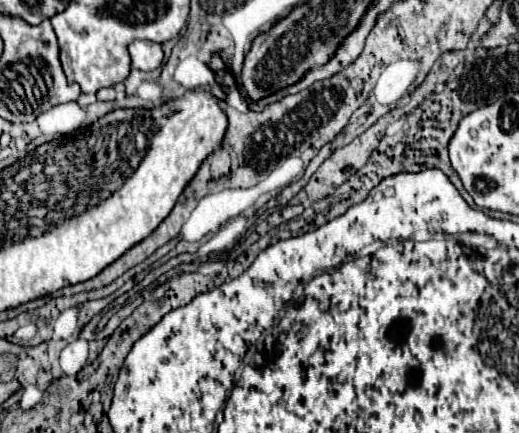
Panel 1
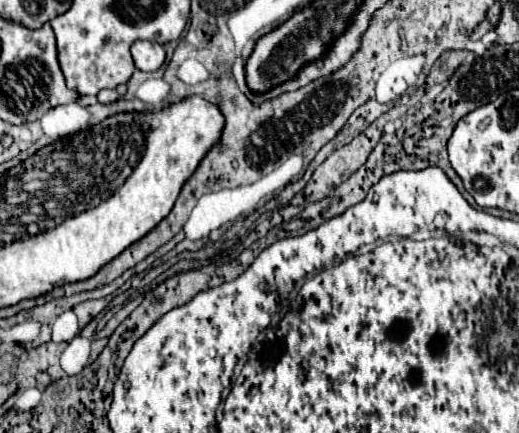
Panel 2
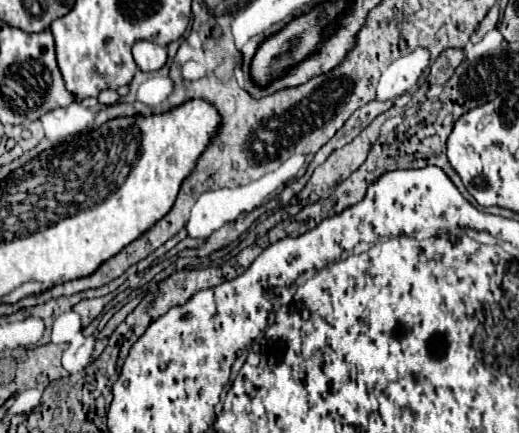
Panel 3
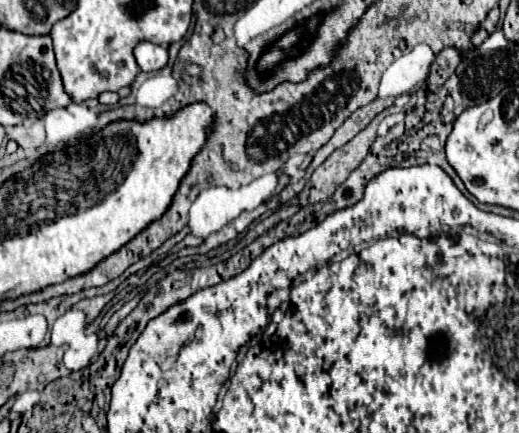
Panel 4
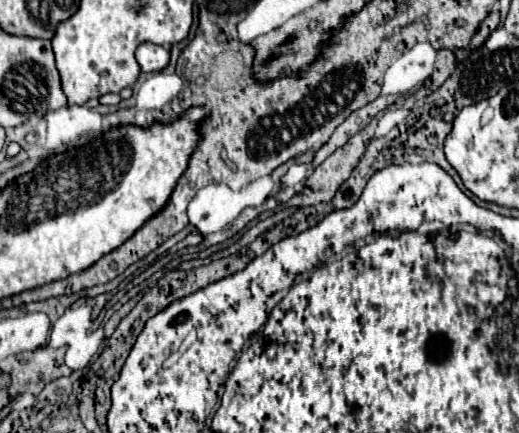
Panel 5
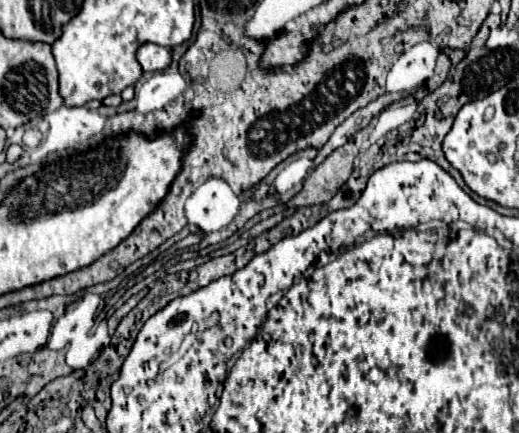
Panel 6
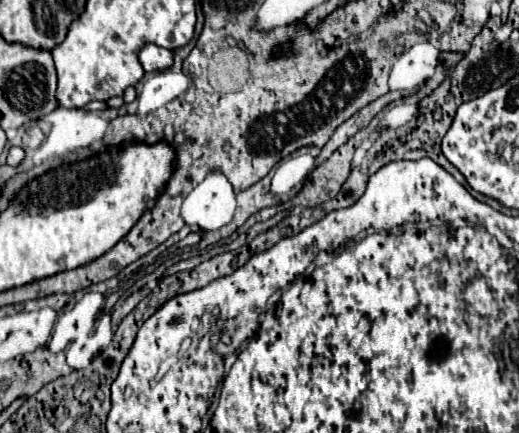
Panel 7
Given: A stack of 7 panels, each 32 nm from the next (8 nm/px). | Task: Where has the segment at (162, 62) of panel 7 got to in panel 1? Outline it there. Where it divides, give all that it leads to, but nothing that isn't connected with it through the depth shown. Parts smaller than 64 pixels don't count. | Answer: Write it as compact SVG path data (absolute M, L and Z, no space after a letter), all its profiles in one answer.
M134 40L128 46L130 58L132 58L132 68L138 70L154 70L162 64L162 46L158 42L150 40Z

